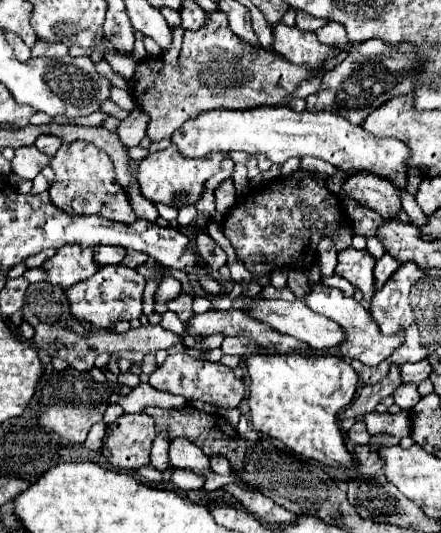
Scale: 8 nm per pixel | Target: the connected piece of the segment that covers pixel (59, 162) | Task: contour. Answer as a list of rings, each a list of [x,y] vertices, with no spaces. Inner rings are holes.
[[[85,141],[63,143],[51,161],[51,169],[55,173],[55,183],[51,185],[49,193],[53,205],[57,205],[59,209],[71,215],[101,215],[119,223],[133,223],[137,219],[131,211],[127,193],[115,181],[113,163],[109,155],[99,147]]]

